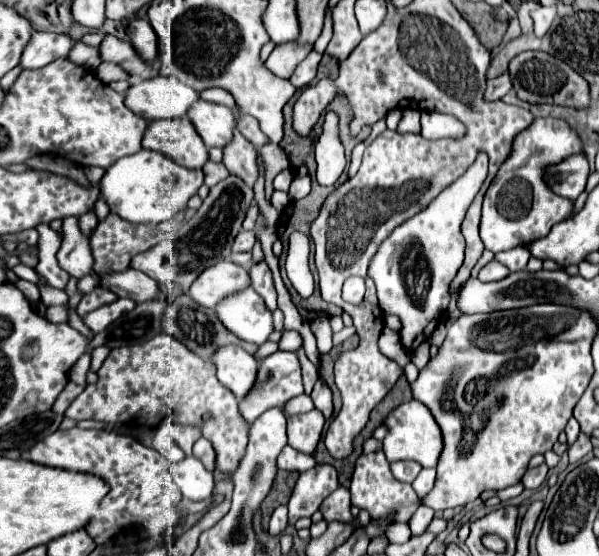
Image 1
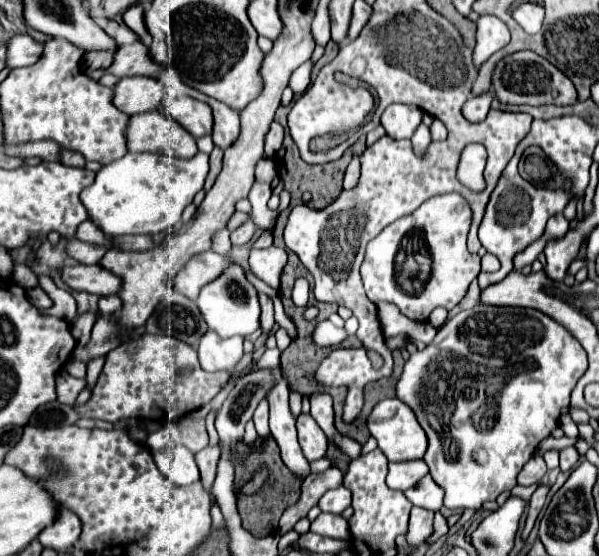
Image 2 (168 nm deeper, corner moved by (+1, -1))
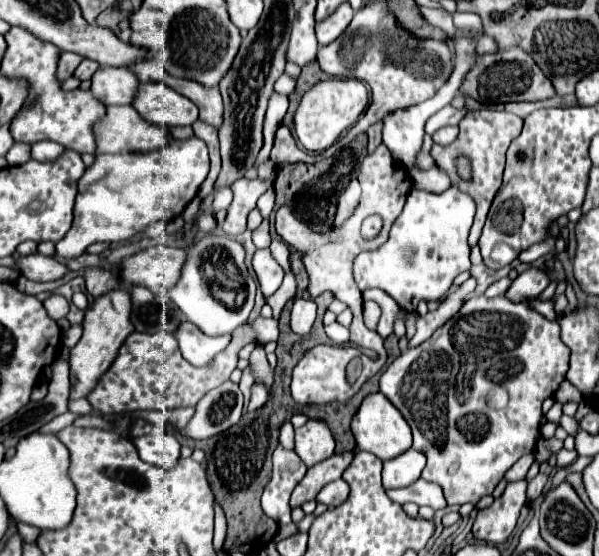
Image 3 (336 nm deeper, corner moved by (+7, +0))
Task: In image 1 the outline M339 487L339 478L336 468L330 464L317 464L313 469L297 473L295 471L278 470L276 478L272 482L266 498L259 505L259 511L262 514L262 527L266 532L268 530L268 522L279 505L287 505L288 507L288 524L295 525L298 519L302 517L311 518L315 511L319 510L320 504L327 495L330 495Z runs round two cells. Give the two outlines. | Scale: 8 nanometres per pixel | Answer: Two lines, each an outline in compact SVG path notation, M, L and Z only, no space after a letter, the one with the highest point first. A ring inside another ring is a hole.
M317 464L313 469L299 473L288 503L288 524L295 525L302 517L311 518L327 495L339 487L336 468Z
M278 470L276 478L272 482L272 486L269 492L267 492L266 498L259 505L259 511L262 514L262 527L266 532L268 530L268 522L272 516L272 512L275 511L279 505L287 505L292 496L292 492L299 477L299 473L295 471Z

